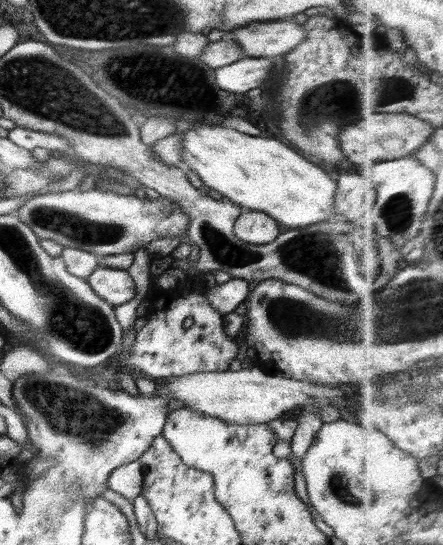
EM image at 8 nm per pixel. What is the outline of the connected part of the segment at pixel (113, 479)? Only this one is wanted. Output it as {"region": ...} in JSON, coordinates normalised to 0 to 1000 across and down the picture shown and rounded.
{"region":[[[293,848],[262,859],[244,877],[244,897],[289,919],[302,919],[321,905],[327,872],[316,848]]]}

